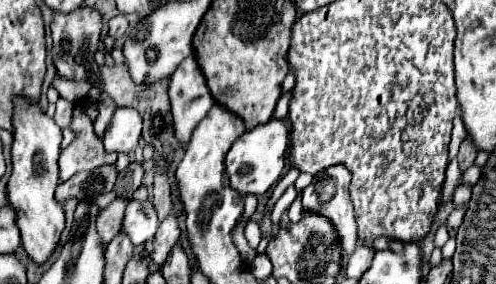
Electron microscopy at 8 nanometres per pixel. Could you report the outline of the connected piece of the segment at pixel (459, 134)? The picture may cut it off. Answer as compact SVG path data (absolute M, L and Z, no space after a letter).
M456 114L456 118L454 118L452 142L450 142L450 158L454 158L454 156L456 156L456 152L458 152L458 146L460 146L460 142L462 142L464 138L466 138L466 128L464 128L464 122L462 122L460 114Z

